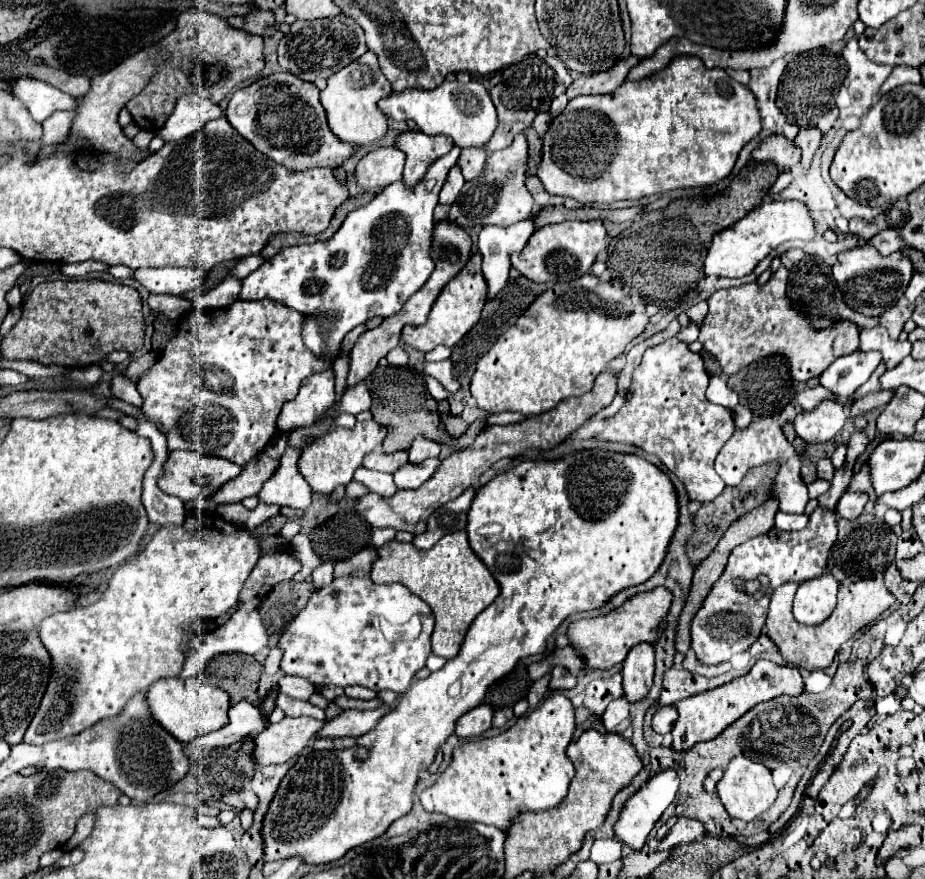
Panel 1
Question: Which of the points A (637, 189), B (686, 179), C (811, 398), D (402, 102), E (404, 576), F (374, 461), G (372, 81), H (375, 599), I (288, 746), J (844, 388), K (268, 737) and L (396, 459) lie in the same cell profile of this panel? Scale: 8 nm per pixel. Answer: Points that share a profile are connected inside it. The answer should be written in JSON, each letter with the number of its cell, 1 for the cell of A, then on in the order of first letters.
{"A":1,"B":1,"C":2,"D":3,"E":4,"F":5,"G":6,"H":7,"I":8,"J":9,"K":8,"L":5}

